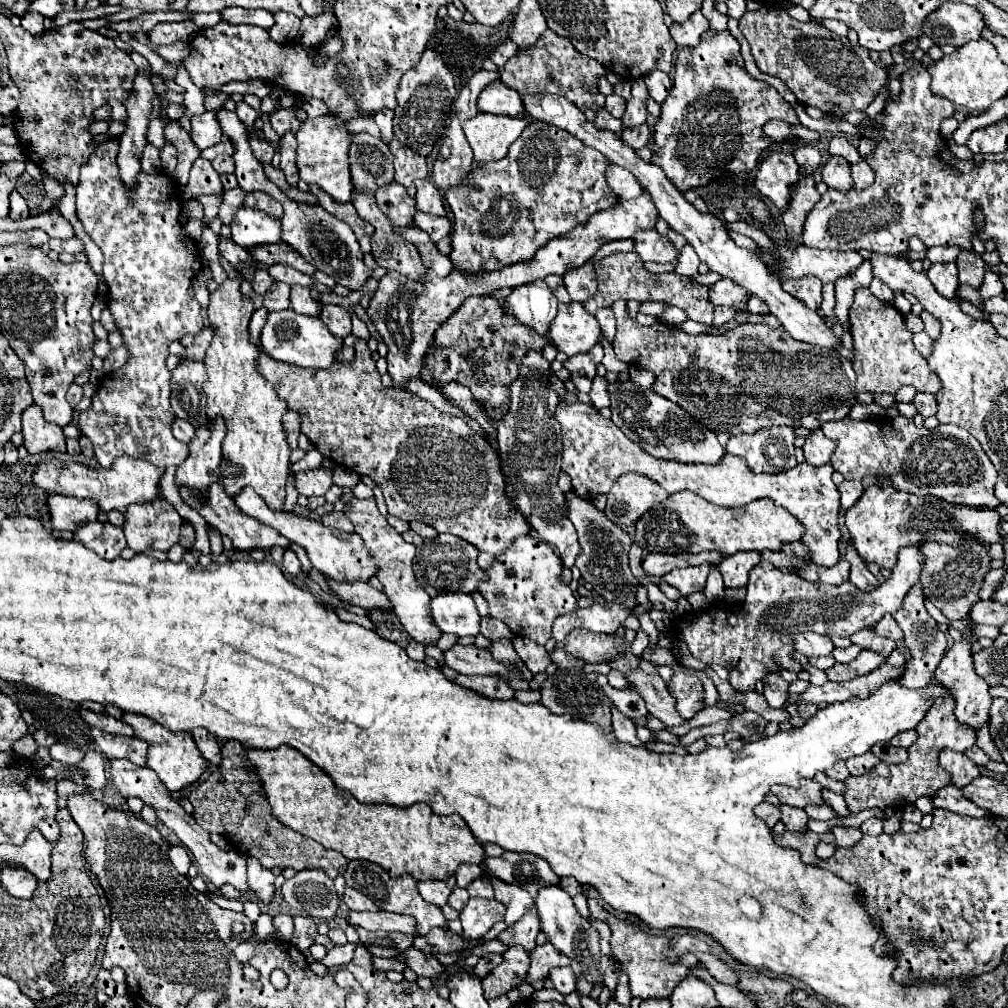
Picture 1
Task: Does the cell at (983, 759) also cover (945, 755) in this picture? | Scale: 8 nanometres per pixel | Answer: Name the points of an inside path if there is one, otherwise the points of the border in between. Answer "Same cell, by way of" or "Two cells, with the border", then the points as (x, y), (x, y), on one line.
Two cells, with the border (964, 753), (966, 754), (966, 756), (968, 756), (968, 758), (971, 758), (980, 767)

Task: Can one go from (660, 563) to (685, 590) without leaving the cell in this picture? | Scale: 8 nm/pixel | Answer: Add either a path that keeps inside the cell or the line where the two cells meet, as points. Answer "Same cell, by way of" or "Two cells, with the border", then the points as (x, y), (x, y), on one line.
Two cells, with the border (663, 578), (668, 572), (671, 572), (676, 568), (685, 568), (686, 566), (698, 565), (704, 562), (712, 563), (714, 566)

